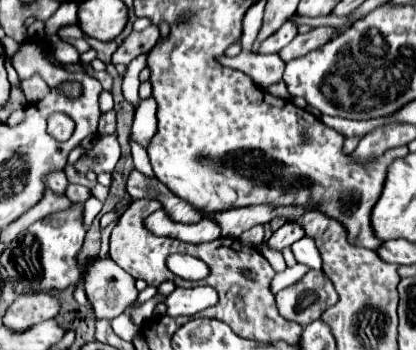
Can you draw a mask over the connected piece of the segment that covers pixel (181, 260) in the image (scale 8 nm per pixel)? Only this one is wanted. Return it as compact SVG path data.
M174 253L168 257L168 269L174 275L188 279L188 281L200 281L210 273L210 269L204 261L192 257L192 255L180 255L180 253Z

